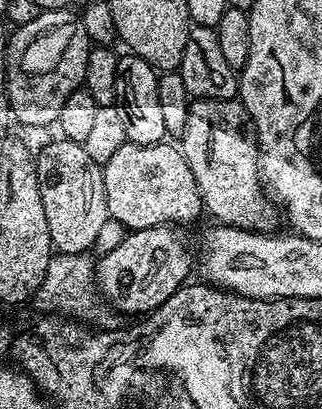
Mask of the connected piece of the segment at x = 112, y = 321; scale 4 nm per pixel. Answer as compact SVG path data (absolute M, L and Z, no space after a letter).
M88 253L53 254L50 265L46 265L46 277L42 277L42 285L38 285L36 290L34 304L48 317L64 316L101 331L119 331L125 326L125 316L100 294L96 286L96 259L90 256Z

